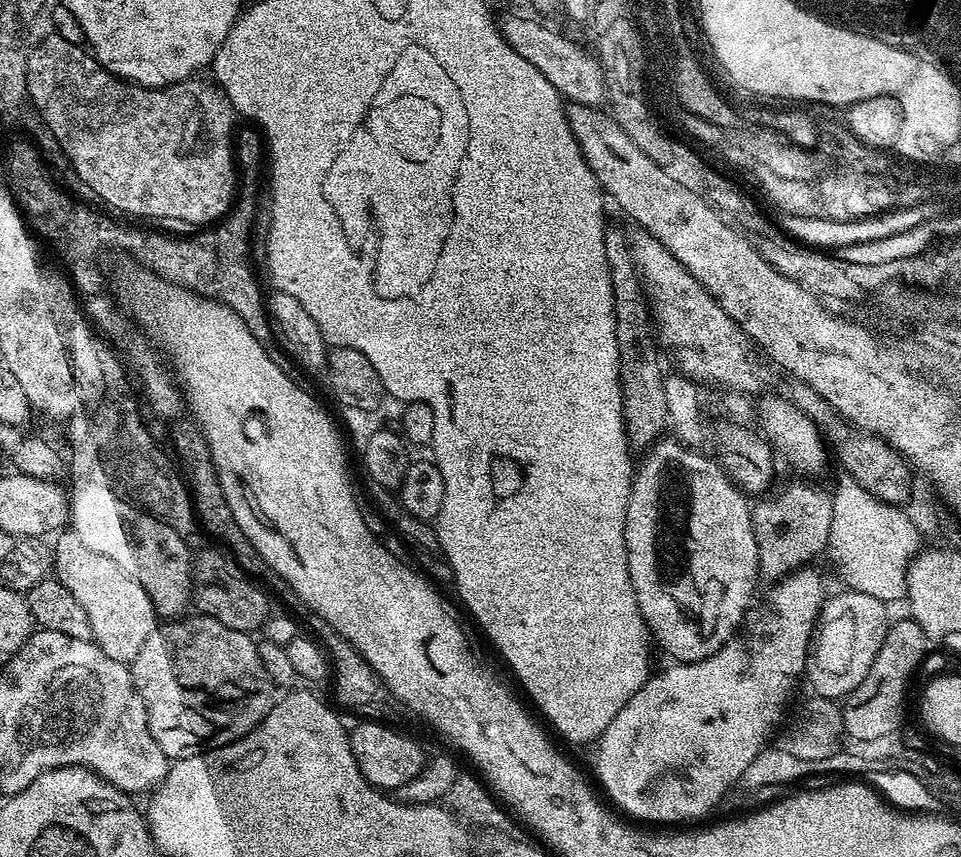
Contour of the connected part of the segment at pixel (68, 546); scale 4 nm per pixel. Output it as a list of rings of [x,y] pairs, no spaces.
[[[64,530],[55,537],[56,544],[51,549],[51,559],[54,561],[54,576],[78,598],[82,610],[86,610],[86,618],[90,620],[90,630],[92,631],[92,640],[100,649],[102,654],[114,658],[114,662],[122,662],[131,665],[134,658],[138,658],[138,650],[142,650],[146,638],[158,627],[158,615],[151,596],[146,594],[141,583],[135,578],[130,578],[129,574],[118,566],[118,562],[111,561],[103,554],[90,550],[78,538],[78,534],[71,530]]]

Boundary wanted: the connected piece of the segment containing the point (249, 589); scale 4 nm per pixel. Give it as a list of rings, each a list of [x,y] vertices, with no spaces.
[[[197,551],[191,561],[191,599],[194,606],[196,604],[195,611],[199,615],[222,622],[222,626],[230,626],[230,630],[256,634],[269,620],[267,596],[269,593],[259,586],[261,587],[252,576],[236,564],[231,555]]]

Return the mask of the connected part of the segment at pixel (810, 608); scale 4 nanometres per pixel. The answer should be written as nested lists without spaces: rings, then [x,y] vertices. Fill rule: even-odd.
[[[812,566],[797,568],[788,575],[783,576],[778,582],[771,585],[772,588],[764,596],[764,601],[760,605],[749,607],[744,614],[744,623],[740,625],[735,636],[728,639],[714,654],[710,654],[701,660],[695,660],[693,664],[683,662],[669,663],[669,668],[664,668],[660,673],[649,675],[648,681],[640,687],[638,694],[618,710],[618,714],[612,716],[610,726],[595,741],[596,748],[596,776],[600,779],[602,787],[608,791],[607,799],[617,804],[621,808],[621,813],[629,812],[632,816],[637,816],[640,820],[649,820],[652,826],[680,826],[683,820],[696,820],[699,816],[704,816],[735,784],[742,781],[746,768],[750,766],[754,758],[763,751],[769,743],[768,735],[777,731],[776,723],[780,720],[780,715],[784,712],[784,707],[788,704],[788,699],[792,696],[792,679],[796,675],[805,671],[810,660],[810,649],[812,646],[812,634],[816,631],[816,620],[820,616],[820,607],[824,605],[826,591],[824,592],[824,580],[815,572]]]

